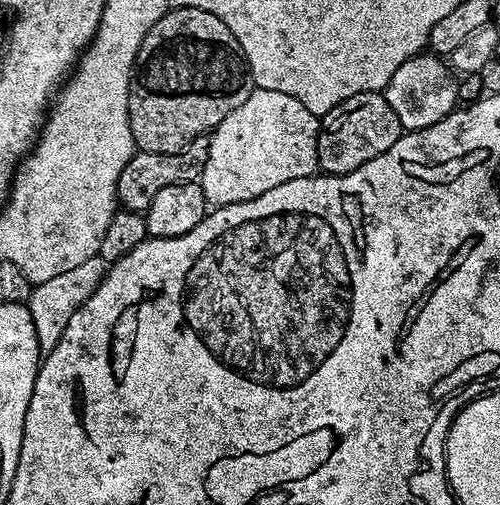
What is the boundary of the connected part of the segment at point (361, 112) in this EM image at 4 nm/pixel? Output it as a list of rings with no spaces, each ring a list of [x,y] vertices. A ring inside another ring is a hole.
[[[381,92],[357,93],[352,99],[344,99],[332,111],[321,118],[318,130],[318,168],[323,174],[356,171],[368,159],[384,155],[404,130],[396,111],[386,102]]]

